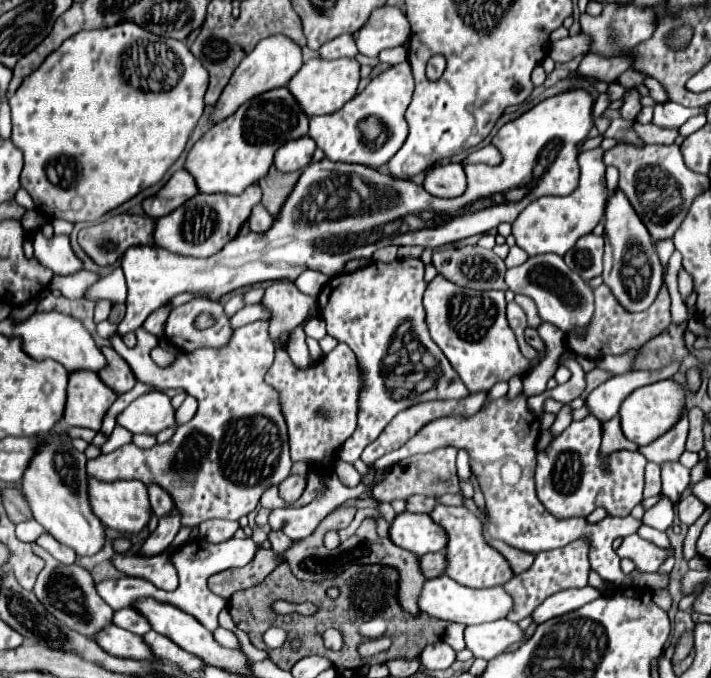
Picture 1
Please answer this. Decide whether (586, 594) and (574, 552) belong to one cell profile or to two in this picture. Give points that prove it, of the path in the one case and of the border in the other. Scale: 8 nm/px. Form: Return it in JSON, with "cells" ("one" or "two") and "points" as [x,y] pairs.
{"cells":"two","points":[[531,616],[535,608],[540,606],[549,596],[563,590],[581,589],[588,585]]}

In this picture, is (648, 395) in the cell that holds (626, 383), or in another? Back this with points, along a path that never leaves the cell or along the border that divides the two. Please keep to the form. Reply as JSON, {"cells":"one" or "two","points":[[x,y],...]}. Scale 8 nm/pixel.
{"cells":"two","points":[[618,415],[621,402],[633,390],[660,382],[661,380],[673,379]]}

